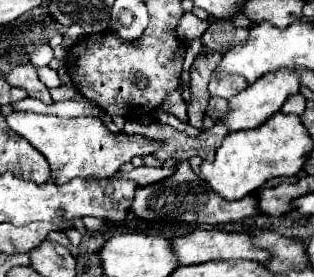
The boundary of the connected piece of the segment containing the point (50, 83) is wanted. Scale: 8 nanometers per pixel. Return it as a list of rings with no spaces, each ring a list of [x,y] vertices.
[[[48,66],[38,68],[37,74],[40,81],[44,83],[47,88],[56,88],[62,84],[57,72]]]

